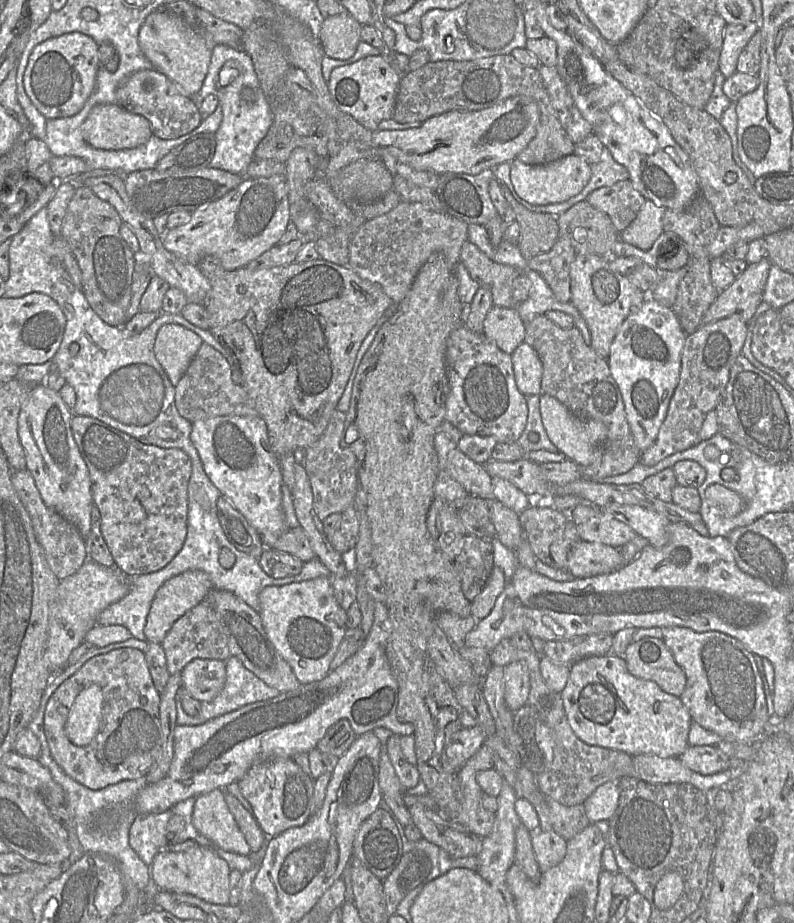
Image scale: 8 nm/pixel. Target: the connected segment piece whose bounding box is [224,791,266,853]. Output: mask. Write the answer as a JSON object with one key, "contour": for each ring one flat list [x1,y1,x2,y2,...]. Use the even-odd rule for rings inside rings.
{"contour":[[224,791,225,801,234,816,240,830,250,846,251,852,257,852,265,842,266,834,260,828,254,815,232,794]]}

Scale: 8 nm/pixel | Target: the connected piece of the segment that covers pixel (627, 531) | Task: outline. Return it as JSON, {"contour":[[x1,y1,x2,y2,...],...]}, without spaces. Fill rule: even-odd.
{"contour":[[598,509,593,518,578,524,577,531,583,541,602,543,616,548,621,548,637,536,630,526,601,509]]}

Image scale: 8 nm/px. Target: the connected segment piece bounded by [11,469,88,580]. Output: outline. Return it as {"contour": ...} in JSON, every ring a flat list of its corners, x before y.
{"contour":[[27,469,13,472,11,481,20,501,31,518,36,539,43,548,47,562,53,573,59,580,62,580,77,572,88,558,85,539,79,530,62,515,44,503,36,487,34,478]]}

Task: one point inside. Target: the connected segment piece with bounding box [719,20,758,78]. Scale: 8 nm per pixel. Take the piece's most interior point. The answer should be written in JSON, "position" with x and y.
{"position":[736,36]}

